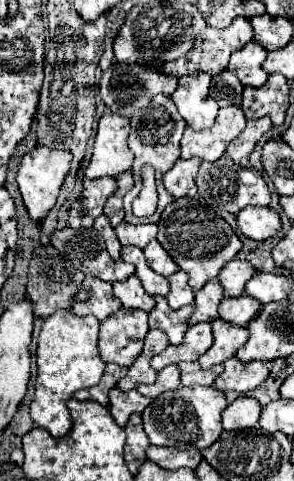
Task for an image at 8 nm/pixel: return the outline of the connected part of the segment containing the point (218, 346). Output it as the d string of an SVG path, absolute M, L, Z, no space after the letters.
M221 318L213 320L211 328L213 328L213 346L203 356L199 356L197 362L201 364L201 368L211 368L213 364L221 364L233 358L237 354L237 348L249 340L247 328L233 326Z

